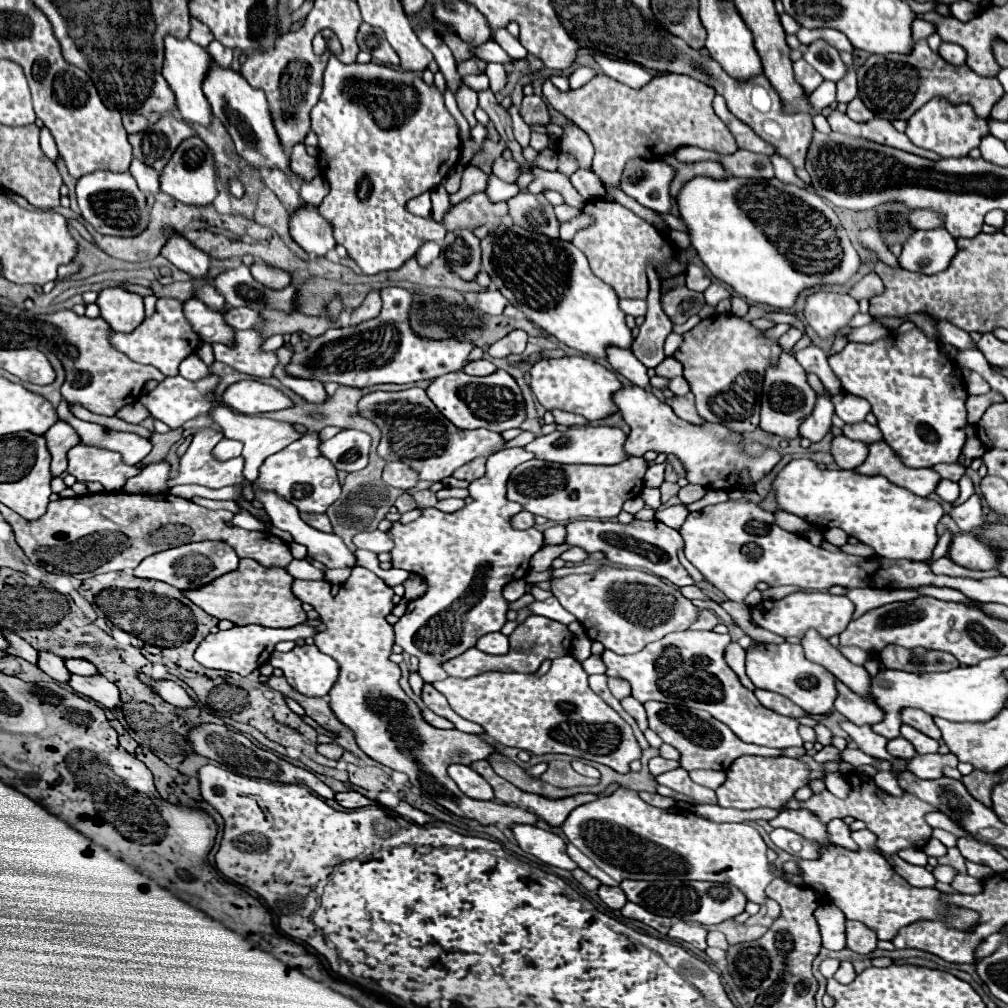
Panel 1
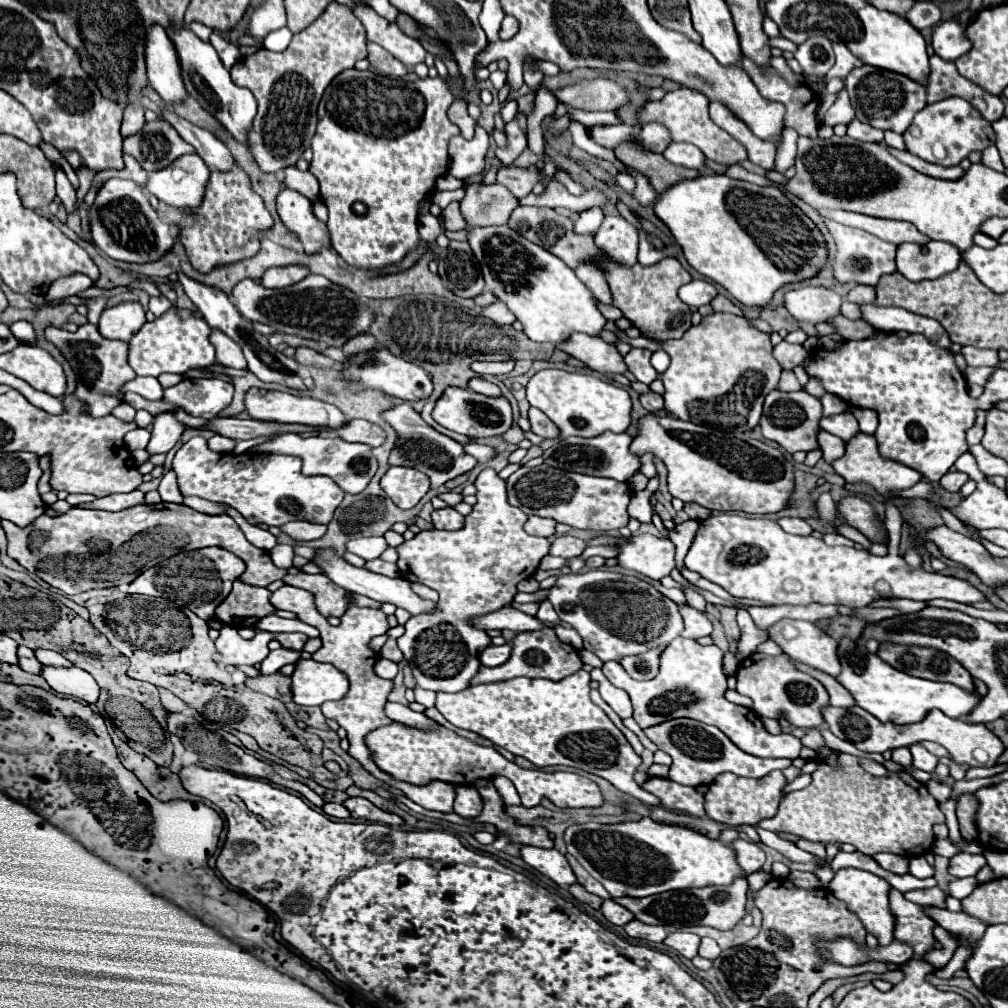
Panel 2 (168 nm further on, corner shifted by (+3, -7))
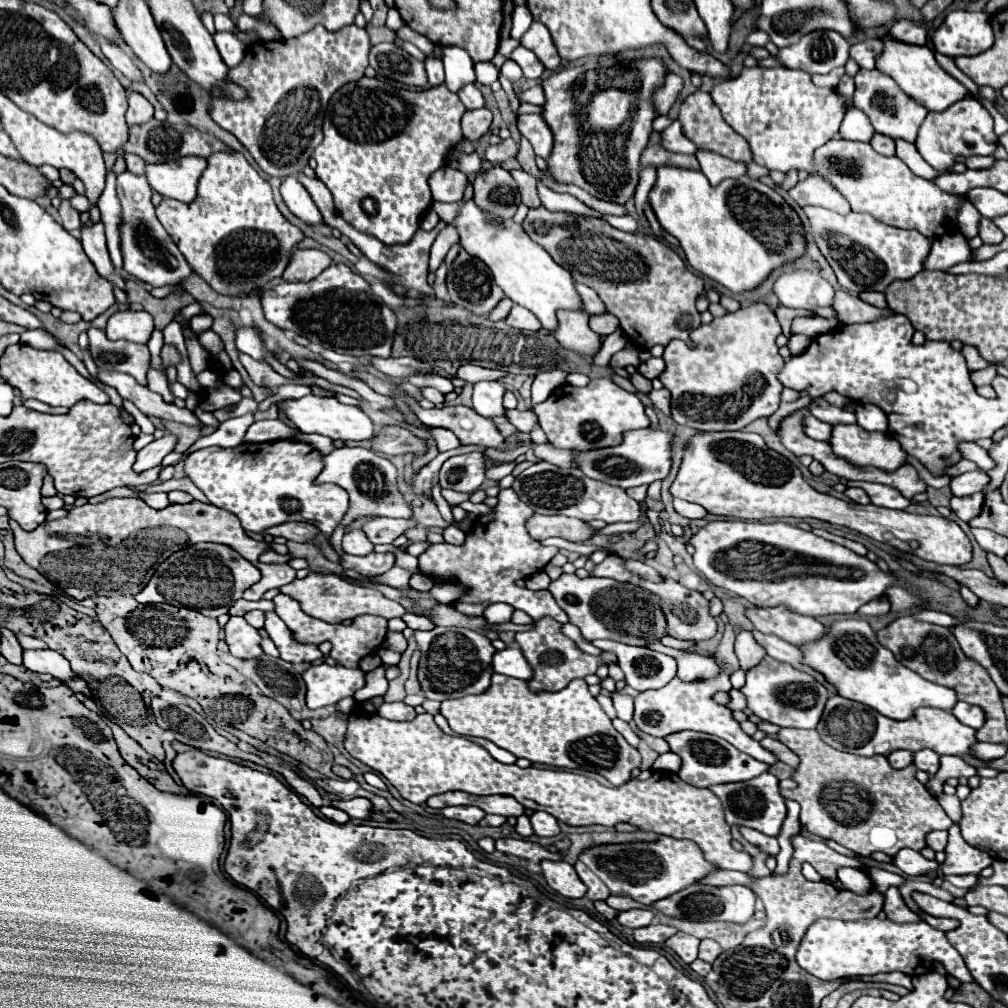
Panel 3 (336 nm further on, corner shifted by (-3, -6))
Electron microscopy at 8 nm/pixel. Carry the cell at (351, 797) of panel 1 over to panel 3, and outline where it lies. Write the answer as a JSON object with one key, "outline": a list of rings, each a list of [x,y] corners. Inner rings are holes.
{"outline":[[[321,806],[321,808],[319,808],[319,812],[321,812],[325,818],[329,818],[329,820],[333,820],[333,822],[337,822],[337,824],[349,822],[347,812],[341,812],[341,810],[339,810],[339,808],[335,808],[335,806]]]}

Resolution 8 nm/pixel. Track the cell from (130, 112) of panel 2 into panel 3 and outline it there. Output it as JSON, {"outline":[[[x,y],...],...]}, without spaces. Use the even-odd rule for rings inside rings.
{"outline":[[[127,92],[127,100],[129,100],[129,110],[127,110],[129,126],[145,124],[153,118],[153,106],[149,104],[149,100],[145,96],[141,96],[139,92]]]}

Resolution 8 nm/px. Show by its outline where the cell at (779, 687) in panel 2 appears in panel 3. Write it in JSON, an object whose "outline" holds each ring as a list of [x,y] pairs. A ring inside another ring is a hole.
{"outline":[[[765,656],[755,668],[747,670],[747,682],[741,692],[747,696],[747,708],[751,708],[755,716],[781,728],[815,728],[829,698],[827,688],[813,676],[791,668],[791,664],[783,664],[771,656]]]}

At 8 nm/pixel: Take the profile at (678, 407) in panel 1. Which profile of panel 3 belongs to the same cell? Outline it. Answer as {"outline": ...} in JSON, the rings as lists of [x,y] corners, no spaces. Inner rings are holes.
{"outline":[[[635,372],[633,376],[631,376],[631,384],[639,390],[639,392],[643,392],[643,394],[649,394],[651,392],[651,380],[647,380],[645,376],[641,376],[639,372]]]}

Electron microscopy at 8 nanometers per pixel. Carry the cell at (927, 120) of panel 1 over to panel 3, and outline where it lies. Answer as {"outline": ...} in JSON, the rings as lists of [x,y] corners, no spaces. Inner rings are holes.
{"outline":[[[963,98],[943,112],[929,112],[927,118],[923,120],[915,146],[919,154],[937,170],[937,172],[947,172],[953,168],[959,156],[975,156],[975,154],[993,154],[999,144],[999,138],[993,130],[993,118],[985,110],[985,106],[973,98]]]}

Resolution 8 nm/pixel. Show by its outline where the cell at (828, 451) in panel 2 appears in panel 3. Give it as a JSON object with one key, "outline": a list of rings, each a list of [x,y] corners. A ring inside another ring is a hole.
{"outline":[[[805,416],[805,432],[807,436],[811,436],[813,440],[825,440],[829,442],[831,440],[831,432],[833,432],[833,426],[817,420],[815,416]]]}

